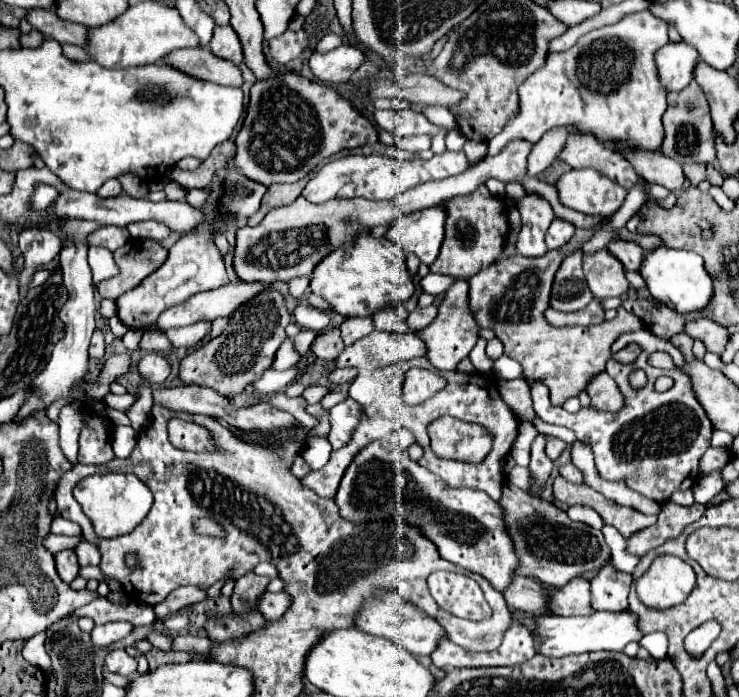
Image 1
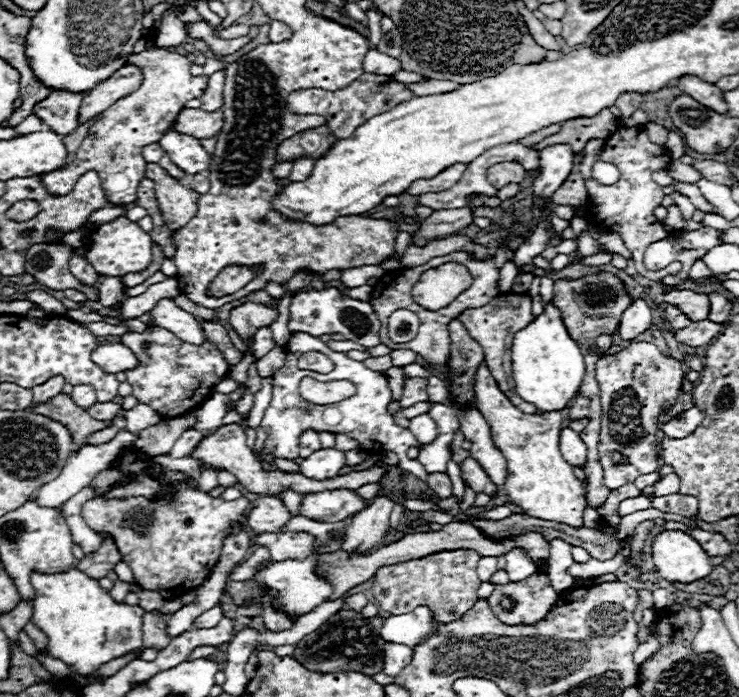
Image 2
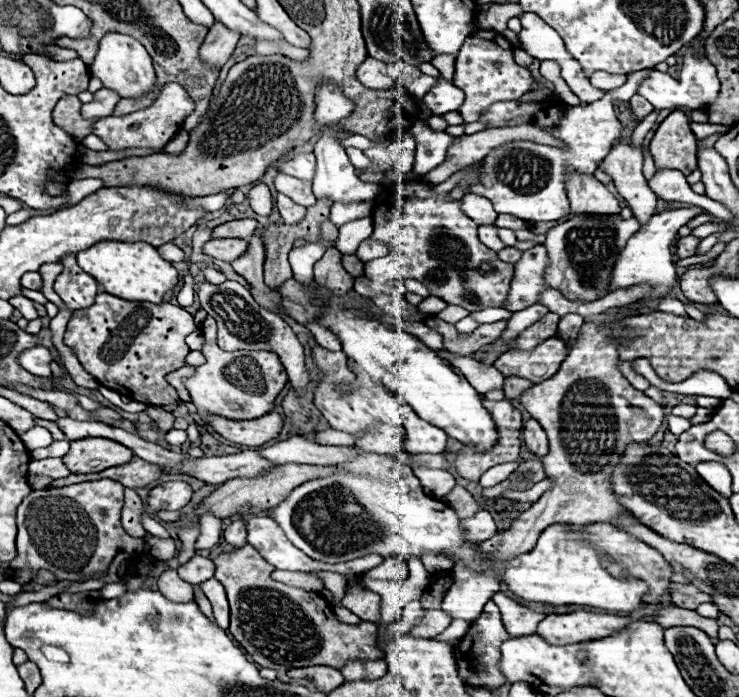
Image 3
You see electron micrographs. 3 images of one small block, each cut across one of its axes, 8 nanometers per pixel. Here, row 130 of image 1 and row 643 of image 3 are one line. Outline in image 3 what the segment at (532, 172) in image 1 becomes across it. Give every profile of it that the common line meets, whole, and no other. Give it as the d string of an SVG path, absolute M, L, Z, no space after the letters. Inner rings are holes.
M580 610L572 614L548 614L536 632L550 644L576 644L612 636L630 624L632 620L624 616Z

